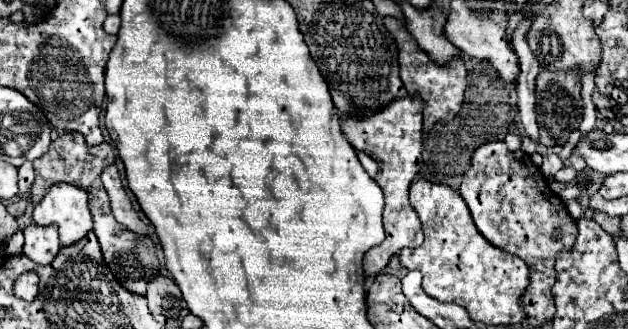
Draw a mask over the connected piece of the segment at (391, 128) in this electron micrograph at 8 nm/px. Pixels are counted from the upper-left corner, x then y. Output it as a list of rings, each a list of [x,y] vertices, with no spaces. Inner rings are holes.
[[[400,99],[392,101],[390,107],[378,111],[372,117],[364,117],[362,121],[346,121],[346,117],[340,119],[344,137],[348,143],[370,155],[378,163],[378,175],[374,181],[380,185],[384,191],[384,229],[386,229],[386,239],[382,245],[370,249],[364,255],[364,275],[374,277],[384,271],[384,267],[390,263],[392,255],[398,251],[410,247],[418,247],[424,241],[422,235],[422,225],[418,215],[414,213],[410,201],[408,201],[408,189],[414,177],[418,175],[422,167],[422,101],[418,99]]]

